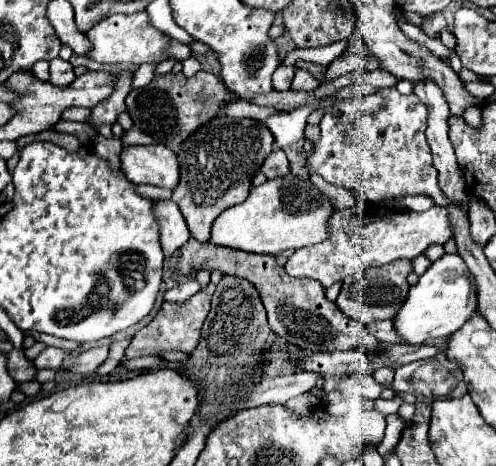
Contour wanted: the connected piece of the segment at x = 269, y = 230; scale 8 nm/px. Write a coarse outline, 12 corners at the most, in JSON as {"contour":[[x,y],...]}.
{"contour":[[292,173],[252,187],[210,243],[278,255],[322,243],[334,209]]}

